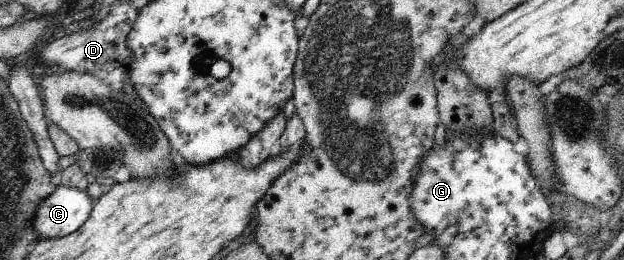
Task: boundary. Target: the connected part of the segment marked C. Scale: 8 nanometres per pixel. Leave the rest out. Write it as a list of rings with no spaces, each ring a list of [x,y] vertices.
[[[58,185],[36,207],[36,217],[32,219],[36,241],[60,239],[74,233],[88,219],[92,205],[86,190]]]

